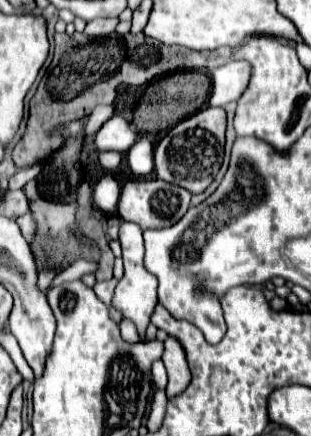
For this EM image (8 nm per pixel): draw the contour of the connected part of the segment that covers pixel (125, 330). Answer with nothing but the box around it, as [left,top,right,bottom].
[119,319,141,343]

